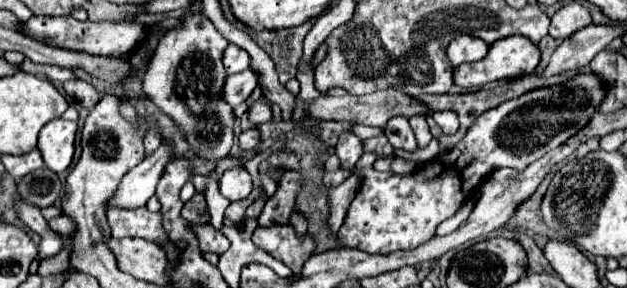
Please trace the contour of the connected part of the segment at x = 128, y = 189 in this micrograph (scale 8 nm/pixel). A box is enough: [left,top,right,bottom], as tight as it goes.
[105,145,171,211]

